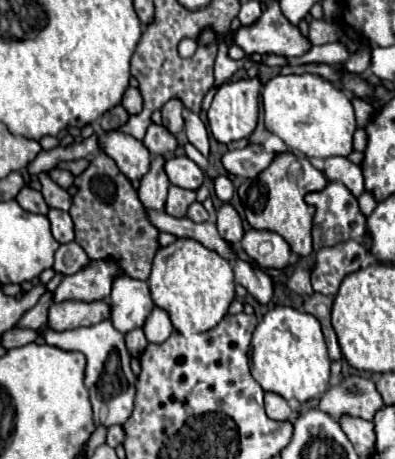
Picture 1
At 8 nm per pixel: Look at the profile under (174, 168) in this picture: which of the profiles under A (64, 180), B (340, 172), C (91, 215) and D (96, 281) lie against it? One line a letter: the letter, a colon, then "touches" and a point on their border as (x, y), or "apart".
A: apart
B: apart
C: apart
D: apart

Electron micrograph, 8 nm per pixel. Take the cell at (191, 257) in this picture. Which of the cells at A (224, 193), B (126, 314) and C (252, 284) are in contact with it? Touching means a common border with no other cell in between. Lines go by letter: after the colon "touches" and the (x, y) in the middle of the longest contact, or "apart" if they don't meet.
A: apart
B: touches (150, 293)
C: touches (233, 273)

